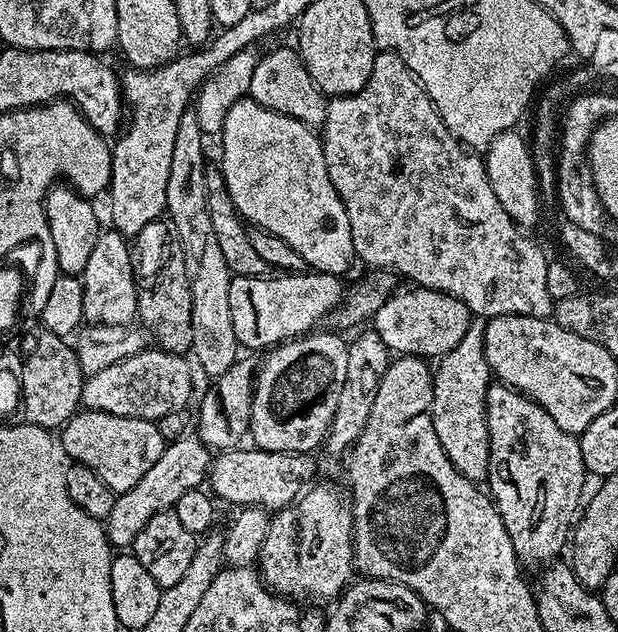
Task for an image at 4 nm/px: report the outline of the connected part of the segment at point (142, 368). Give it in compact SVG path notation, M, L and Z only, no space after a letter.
M159 347L151 348L144 349L133 357L121 356L114 363L102 367L102 371L91 374L84 382L83 408L155 422L159 422L162 415L170 415L170 411L185 408L192 397L189 358L167 353Z

